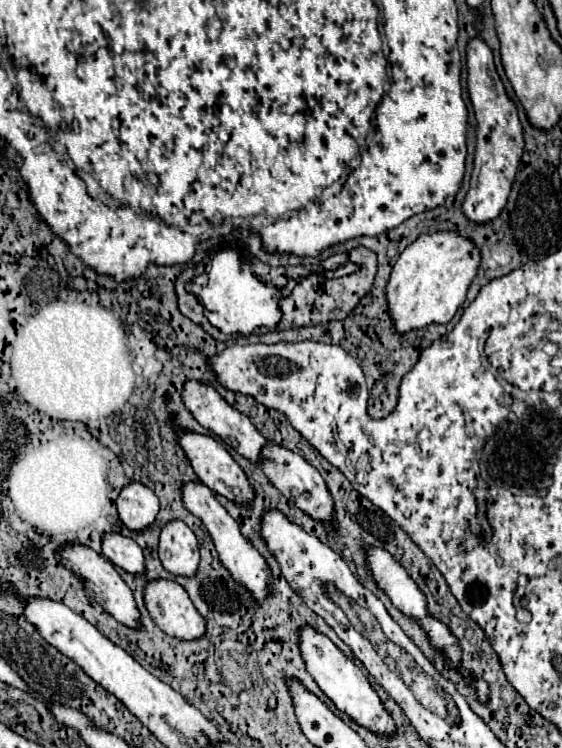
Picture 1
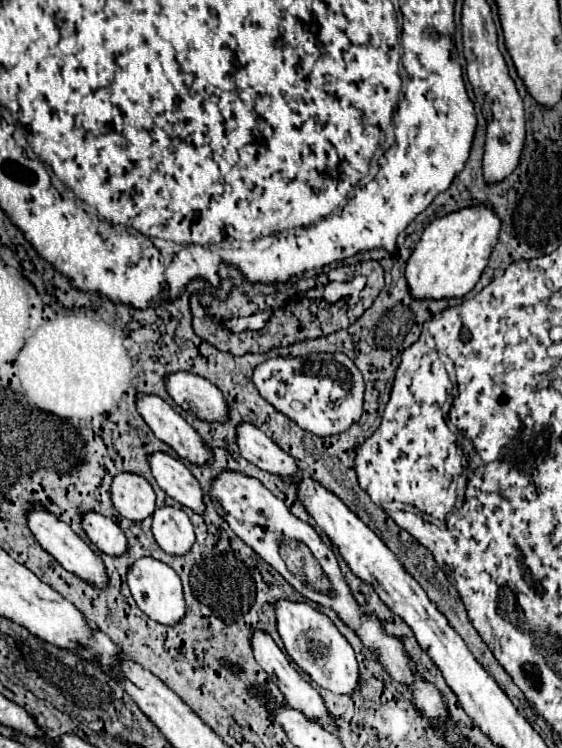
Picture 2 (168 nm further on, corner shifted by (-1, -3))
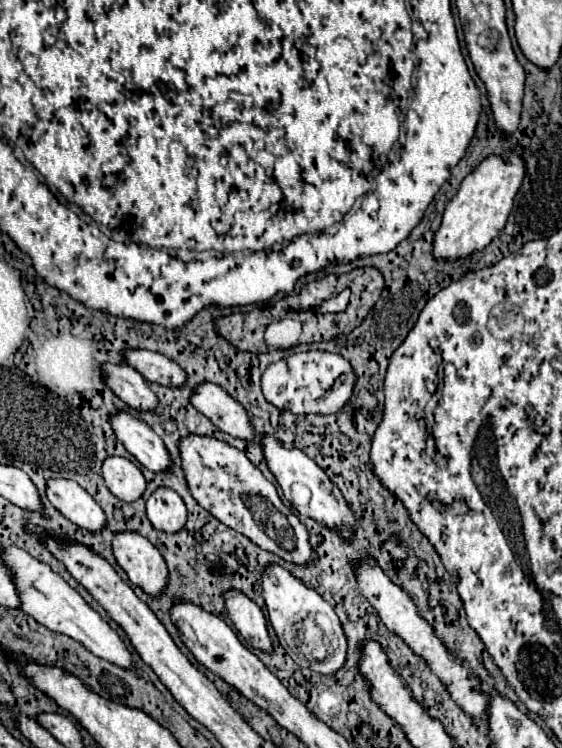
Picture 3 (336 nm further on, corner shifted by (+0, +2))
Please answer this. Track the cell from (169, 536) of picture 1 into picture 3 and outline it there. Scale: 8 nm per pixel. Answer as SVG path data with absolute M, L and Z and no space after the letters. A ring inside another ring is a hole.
M166 486L156 488L146 500L148 520L156 530L178 532L186 524L186 506L184 500Z

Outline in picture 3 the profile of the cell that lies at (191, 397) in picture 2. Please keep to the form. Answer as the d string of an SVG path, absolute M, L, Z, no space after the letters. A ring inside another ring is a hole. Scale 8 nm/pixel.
M122 350L122 356L128 366L140 372L148 382L156 382L162 386L180 386L184 384L186 376L184 370L168 360L166 356L150 350Z

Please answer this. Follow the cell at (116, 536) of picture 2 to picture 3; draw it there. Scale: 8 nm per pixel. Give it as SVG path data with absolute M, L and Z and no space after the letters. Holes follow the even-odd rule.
M64 478L48 480L46 498L62 516L66 516L70 522L74 522L90 532L98 532L106 526L104 510L74 480L64 480Z

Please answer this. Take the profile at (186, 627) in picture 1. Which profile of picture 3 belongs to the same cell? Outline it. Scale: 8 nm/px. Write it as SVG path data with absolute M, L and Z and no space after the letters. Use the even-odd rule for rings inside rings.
M118 532L112 538L112 552L132 584L140 586L152 596L164 590L168 568L150 540L146 540L138 532Z

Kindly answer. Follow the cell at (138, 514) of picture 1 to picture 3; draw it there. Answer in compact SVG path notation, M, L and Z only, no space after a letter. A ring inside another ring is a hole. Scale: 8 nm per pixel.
M120 456L106 458L102 464L102 478L108 490L120 500L136 500L146 490L146 480L140 468L128 458Z

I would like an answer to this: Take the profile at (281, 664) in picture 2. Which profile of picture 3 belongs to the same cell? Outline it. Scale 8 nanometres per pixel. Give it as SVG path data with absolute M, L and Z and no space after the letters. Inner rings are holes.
M226 590L224 602L230 620L234 622L236 630L246 638L246 642L264 652L272 652L272 640L266 630L266 618L258 604L254 604L240 590Z

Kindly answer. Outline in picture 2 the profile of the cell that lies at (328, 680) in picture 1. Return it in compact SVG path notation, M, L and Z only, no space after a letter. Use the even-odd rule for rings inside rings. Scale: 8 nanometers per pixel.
M279 601L277 603L277 629L283 639L283 645L289 653L289 657L323 689L329 689L333 693L353 695L359 689L359 667L355 661L355 653L347 639L337 631L337 627L331 623L327 615L313 609L307 603L291 603L291 601ZM301 637L307 637L307 643L299 643ZM309 643L319 645L319 655L315 655L309 649Z

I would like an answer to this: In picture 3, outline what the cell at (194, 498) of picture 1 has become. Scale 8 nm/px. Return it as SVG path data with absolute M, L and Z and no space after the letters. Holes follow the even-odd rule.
M114 412L108 416L108 420L116 438L142 466L152 472L162 472L170 466L168 450L146 422L134 418L128 412Z

